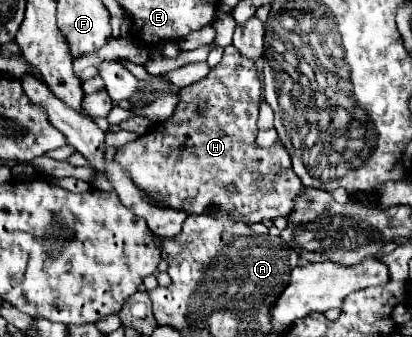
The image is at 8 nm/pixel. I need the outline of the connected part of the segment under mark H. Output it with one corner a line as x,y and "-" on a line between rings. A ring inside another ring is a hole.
227,46
223,60
209,76
183,88
179,96
181,102
175,114
165,120
165,130
151,130
117,150
115,162
131,172
133,182
153,200
187,214
227,216
245,224
289,216
295,198
307,188
293,174
281,142
275,142
271,150
255,142
261,102
255,64
243,58
235,46

